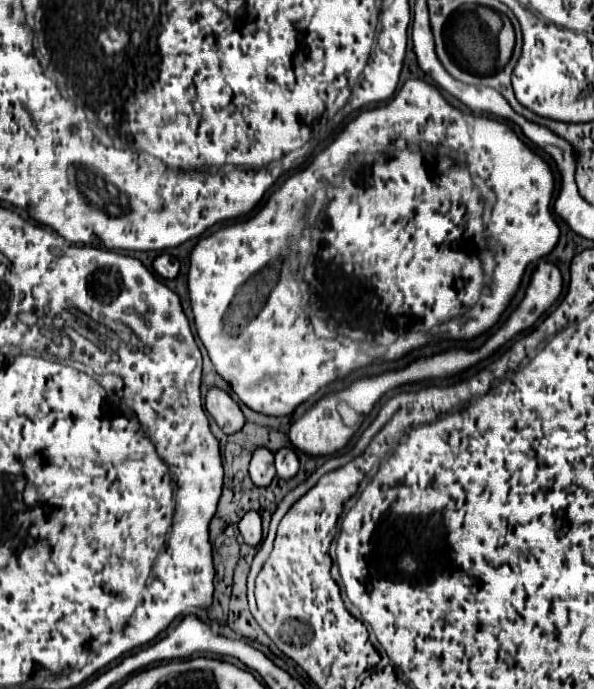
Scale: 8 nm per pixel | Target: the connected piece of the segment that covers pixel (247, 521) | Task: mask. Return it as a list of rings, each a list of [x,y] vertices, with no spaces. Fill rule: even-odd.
[[[249,511],[239,523],[239,531],[241,531],[241,537],[247,545],[251,545],[251,547],[259,545],[259,541],[261,541],[261,517],[255,511]]]

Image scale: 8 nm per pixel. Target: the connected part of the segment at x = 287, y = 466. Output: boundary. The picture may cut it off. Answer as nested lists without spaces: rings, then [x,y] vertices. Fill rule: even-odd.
[[[279,449],[275,451],[275,469],[279,479],[291,479],[299,471],[299,459],[293,449]]]

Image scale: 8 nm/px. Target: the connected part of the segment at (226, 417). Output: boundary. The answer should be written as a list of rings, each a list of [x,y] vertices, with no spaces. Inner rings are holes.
[[[215,387],[209,389],[205,397],[205,409],[215,419],[215,423],[221,427],[221,431],[227,435],[241,431],[245,425],[245,417],[239,405],[229,397],[229,393],[221,389],[215,389]]]

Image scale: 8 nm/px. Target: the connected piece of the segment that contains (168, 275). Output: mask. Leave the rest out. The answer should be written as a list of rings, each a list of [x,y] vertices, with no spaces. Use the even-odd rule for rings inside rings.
[[[167,253],[155,257],[153,269],[163,277],[163,279],[175,279],[179,273],[179,261]]]

